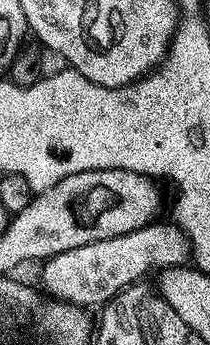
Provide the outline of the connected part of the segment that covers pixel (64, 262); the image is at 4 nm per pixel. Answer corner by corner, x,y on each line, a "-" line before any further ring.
155,220
149,226
138,228
136,232
124,232
124,236
92,240
92,244
80,244
80,248
68,248
68,252
52,255
41,263
41,289
46,289
51,299
60,302
101,308
112,301
125,286
141,283
145,274
153,275
183,265
188,258
186,236
173,221
162,221

